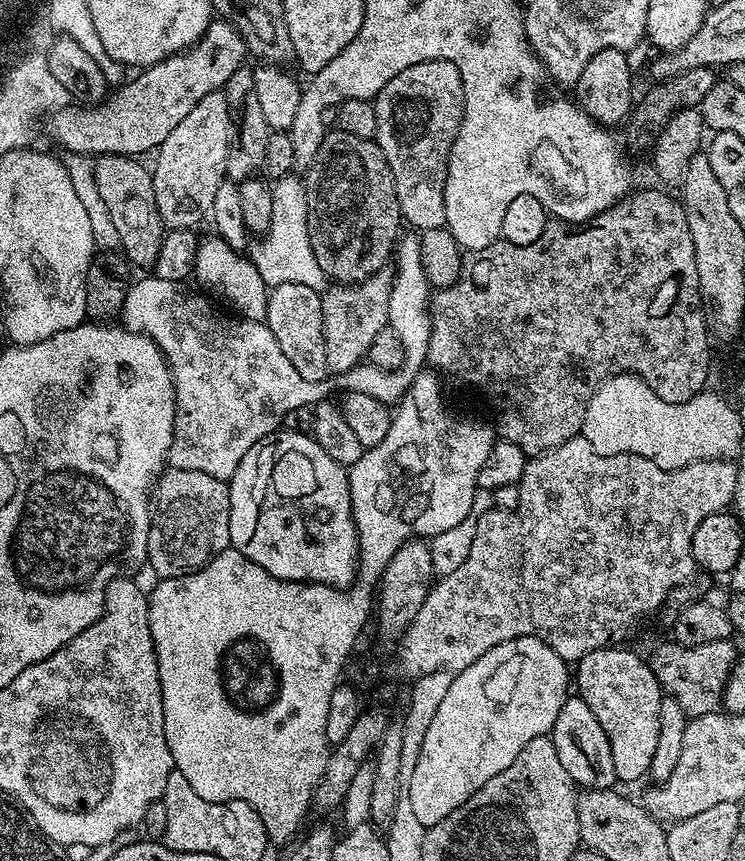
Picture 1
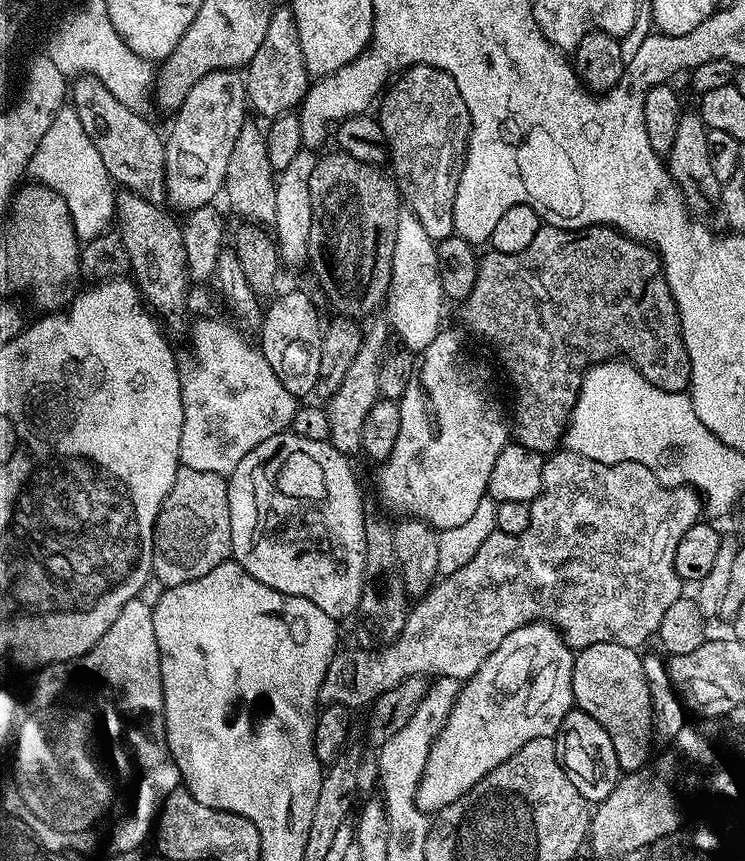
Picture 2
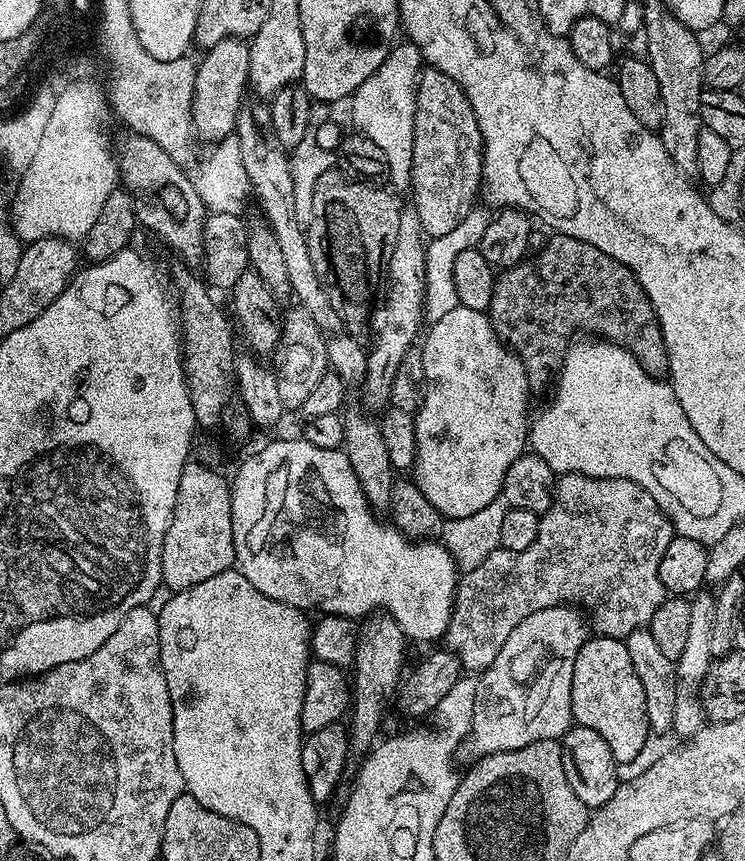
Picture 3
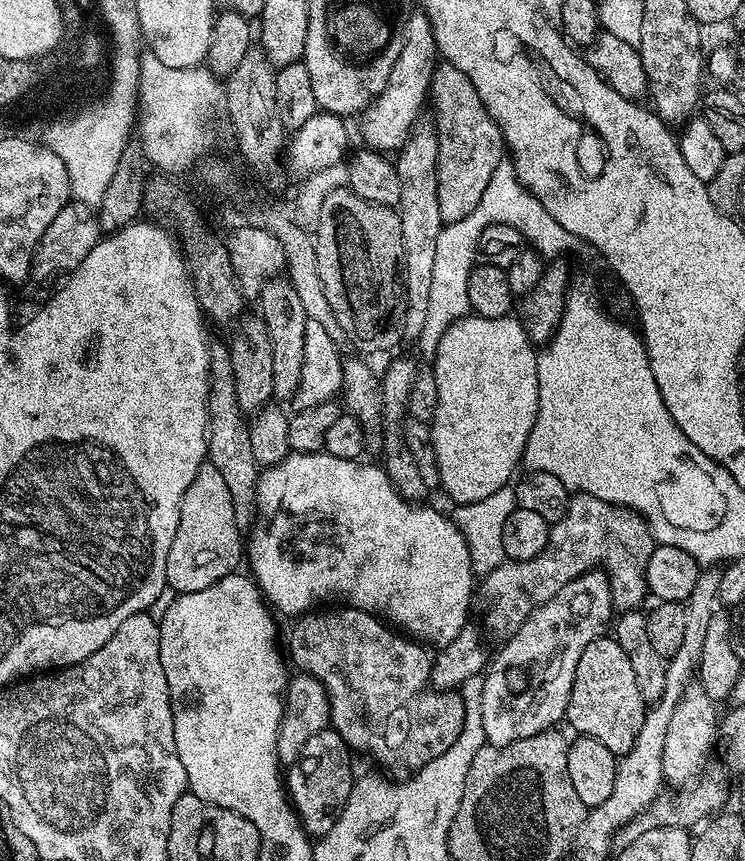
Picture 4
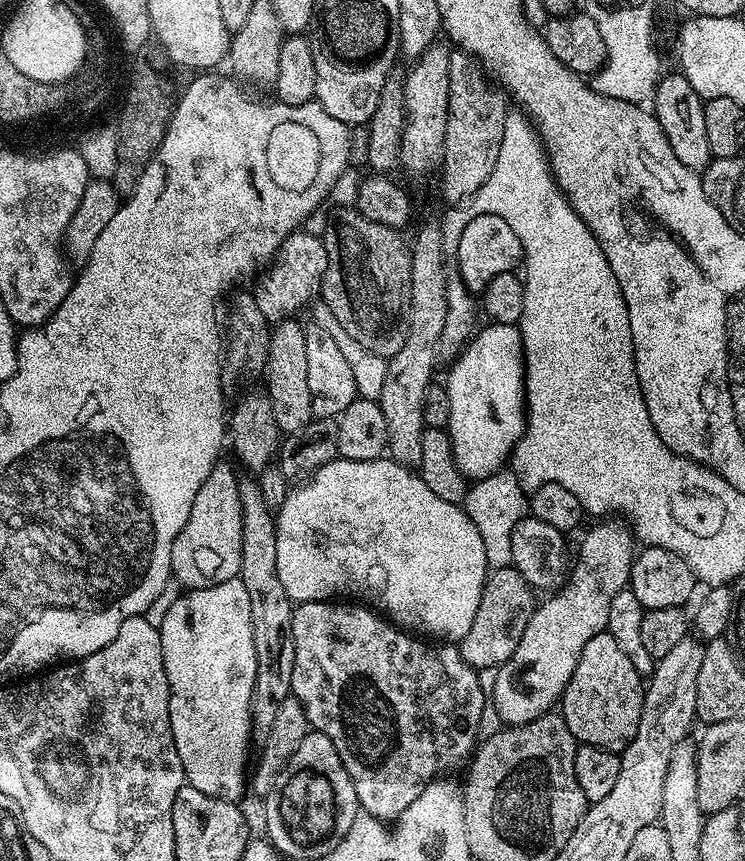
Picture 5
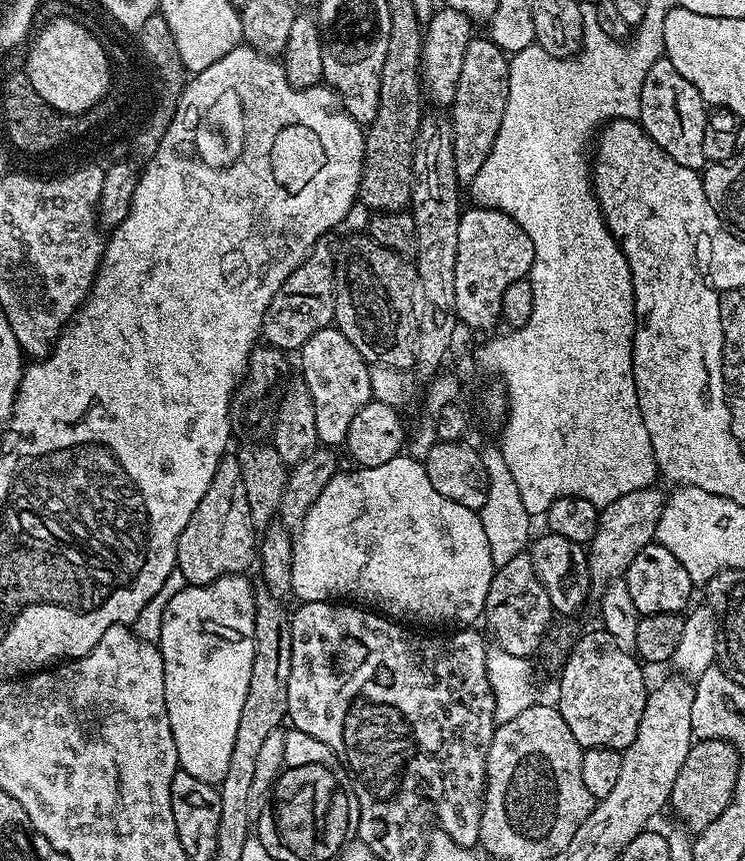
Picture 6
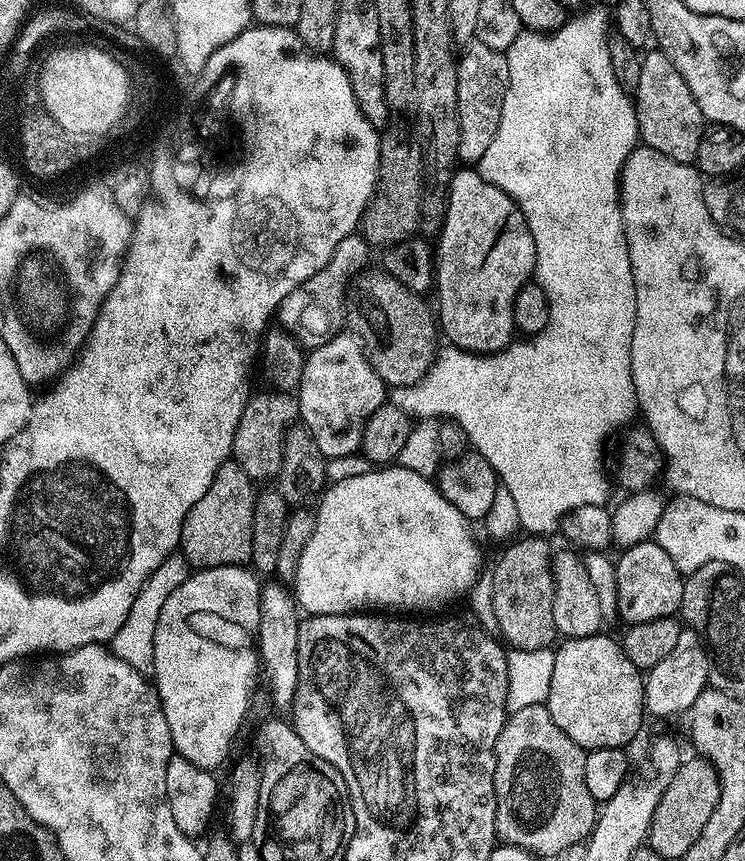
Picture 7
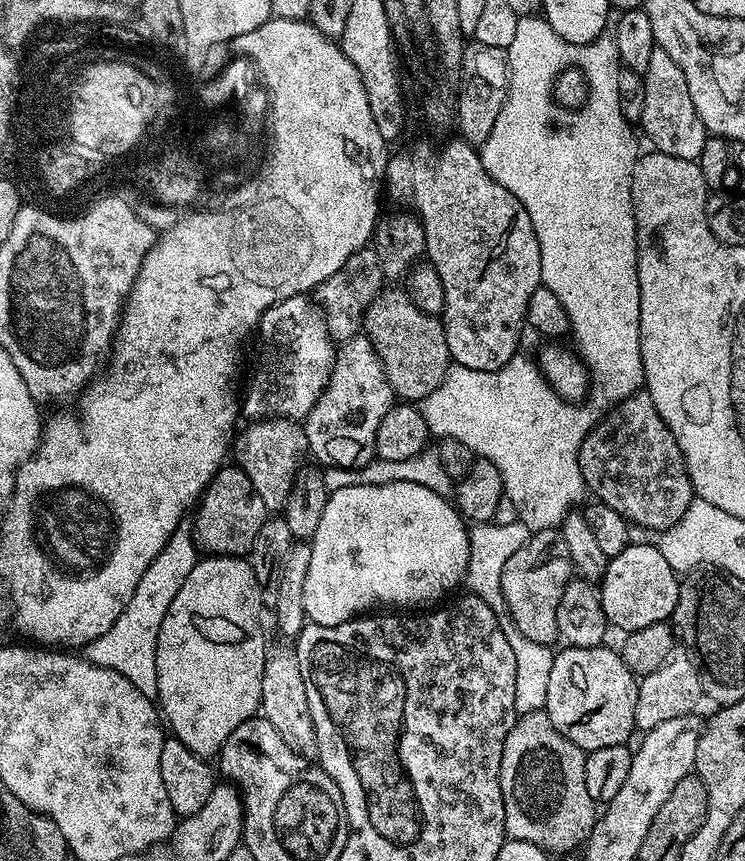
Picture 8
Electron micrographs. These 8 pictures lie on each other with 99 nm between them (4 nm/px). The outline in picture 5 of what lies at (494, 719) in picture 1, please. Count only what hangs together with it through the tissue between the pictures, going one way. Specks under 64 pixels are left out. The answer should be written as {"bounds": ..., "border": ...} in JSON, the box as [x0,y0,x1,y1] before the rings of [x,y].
{"bounds":[490,518,634,725],"border":[[[600,518],[595,523],[596,525],[580,540],[580,553],[577,556],[575,553],[575,563],[571,565],[564,587],[556,589],[537,603],[530,622],[526,622],[526,630],[522,630],[518,650],[514,650],[507,662],[496,669],[496,681],[490,700],[505,725],[525,724],[543,716],[563,697],[564,688],[570,682],[570,674],[574,674],[574,666],[578,666],[578,658],[582,658],[586,642],[590,642],[590,638],[594,638],[608,627],[610,601],[614,599],[614,594],[629,587],[634,559],[634,533],[631,527],[620,518]]]}

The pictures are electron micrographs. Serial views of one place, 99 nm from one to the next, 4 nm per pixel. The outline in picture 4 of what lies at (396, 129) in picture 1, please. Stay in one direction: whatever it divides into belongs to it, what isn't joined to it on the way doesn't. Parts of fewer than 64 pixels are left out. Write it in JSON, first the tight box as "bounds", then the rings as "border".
{"bounds":[430,62,506,224],"border":[[[447,62],[437,63],[432,75],[430,110],[431,106],[438,138],[438,210],[445,224],[449,224],[466,218],[466,214],[478,206],[494,170],[498,170],[505,159],[506,145],[500,127],[494,118],[490,118],[486,106],[482,106],[482,98],[478,98],[474,82],[470,82],[470,78],[466,78],[458,66]]]}

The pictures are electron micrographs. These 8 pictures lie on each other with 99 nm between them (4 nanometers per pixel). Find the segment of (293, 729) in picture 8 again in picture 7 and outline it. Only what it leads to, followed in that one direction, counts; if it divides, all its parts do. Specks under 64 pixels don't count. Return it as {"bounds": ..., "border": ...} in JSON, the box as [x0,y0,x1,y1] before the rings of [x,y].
{"bounds":[256,579,302,709],"border":[[[279,579],[261,583],[260,586],[260,625],[256,631],[258,641],[258,660],[262,670],[268,674],[268,686],[272,690],[272,698],[280,708],[287,709],[294,698],[294,690],[298,684],[298,630],[302,619],[293,589]]]}

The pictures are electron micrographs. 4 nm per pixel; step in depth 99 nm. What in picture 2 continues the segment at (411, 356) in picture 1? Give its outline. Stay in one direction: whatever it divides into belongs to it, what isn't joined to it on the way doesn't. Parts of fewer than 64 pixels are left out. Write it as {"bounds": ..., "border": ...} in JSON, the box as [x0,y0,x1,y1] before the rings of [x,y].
{"bounds":[385,204,446,354],"border":[[[402,204],[398,210],[397,237],[394,240],[394,253],[391,259],[391,284],[385,299],[388,308],[389,327],[400,336],[399,343],[411,349],[414,354],[424,351],[426,346],[434,342],[434,338],[442,330],[442,308],[446,305],[446,297],[441,286],[441,275],[438,274],[437,243],[422,227],[422,222],[408,205]]]}

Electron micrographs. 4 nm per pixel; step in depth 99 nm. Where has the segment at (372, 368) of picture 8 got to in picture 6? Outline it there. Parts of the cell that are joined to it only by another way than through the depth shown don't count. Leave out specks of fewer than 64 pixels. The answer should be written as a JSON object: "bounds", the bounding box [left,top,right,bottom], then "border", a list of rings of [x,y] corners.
{"bounds":[298,326,373,446],"border":[[[335,326],[318,330],[318,334],[310,334],[307,342],[298,349],[298,356],[300,368],[304,371],[301,372],[302,378],[310,390],[310,398],[314,398],[314,422],[318,425],[317,441],[324,446],[343,445],[350,430],[350,422],[358,415],[358,410],[362,410],[362,406],[366,406],[373,399],[368,361],[362,358],[362,354],[358,354],[358,350],[354,350],[354,342],[350,342],[350,338],[346,338],[346,334],[342,334]]]}

